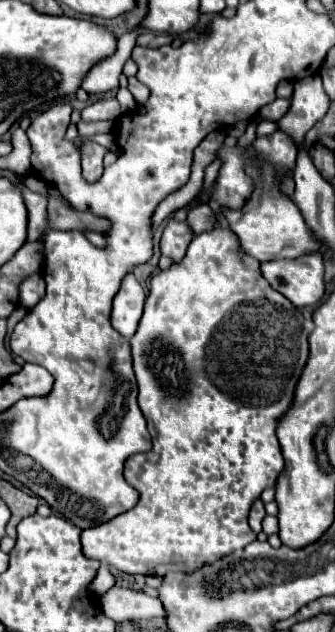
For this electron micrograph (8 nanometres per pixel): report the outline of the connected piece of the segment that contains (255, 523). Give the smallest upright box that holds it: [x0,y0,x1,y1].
[248,499,264,533]

